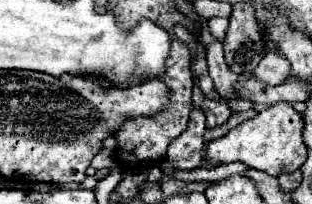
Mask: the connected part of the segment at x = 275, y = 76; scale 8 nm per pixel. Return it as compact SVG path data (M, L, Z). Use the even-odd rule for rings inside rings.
M269 52L253 70L253 78L267 84L267 86L277 86L277 84L283 84L289 76L289 70L291 66L287 64L287 58L283 54L275 54L275 52Z

